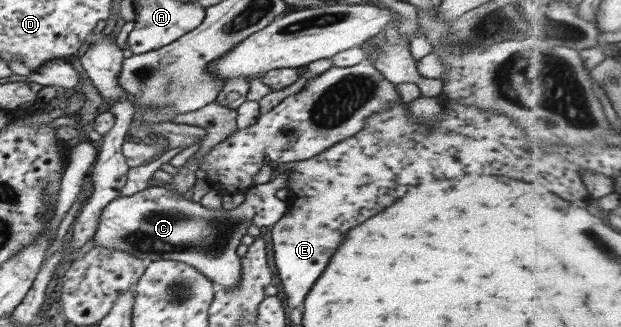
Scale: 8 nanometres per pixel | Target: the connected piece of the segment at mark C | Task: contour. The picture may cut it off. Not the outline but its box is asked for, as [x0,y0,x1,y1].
[91,170,289,289]

